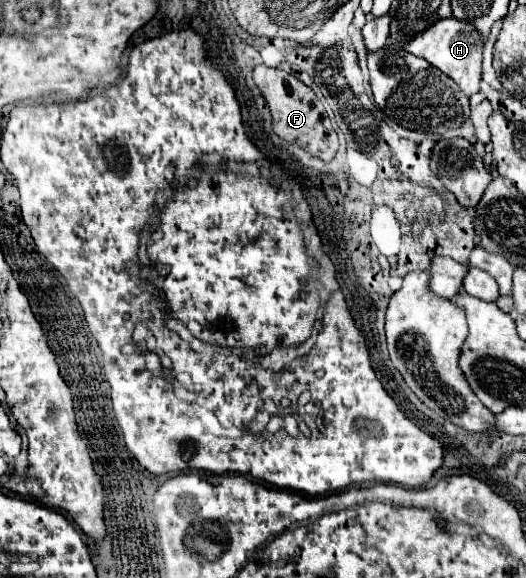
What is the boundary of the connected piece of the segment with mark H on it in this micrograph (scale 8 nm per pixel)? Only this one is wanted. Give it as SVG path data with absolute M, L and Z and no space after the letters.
M455 17L441 19L439 23L435 23L435 27L423 31L423 35L415 35L415 39L411 39L411 45L407 43L407 51L429 61L433 67L441 69L447 77L459 83L463 95L471 97L479 91L483 39L479 39L479 33L473 27L467 27L467 23L459 23Z

